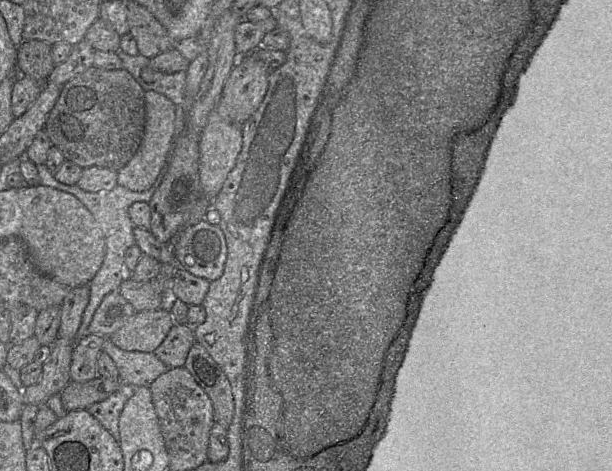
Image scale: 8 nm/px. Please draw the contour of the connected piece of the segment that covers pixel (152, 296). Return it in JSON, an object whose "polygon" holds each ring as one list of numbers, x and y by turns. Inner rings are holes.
{"polygon":[[126,272,126,279,123,280,118,291,136,312,156,310,167,302,165,281,161,281,159,278,135,281]]}

